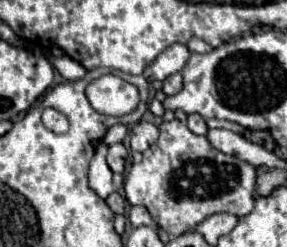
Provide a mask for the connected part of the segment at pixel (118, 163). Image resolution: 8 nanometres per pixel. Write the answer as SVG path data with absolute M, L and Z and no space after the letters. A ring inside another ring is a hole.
M115 143L109 147L109 153L107 153L107 163L111 167L113 173L123 173L125 169L125 159L129 157L127 149L123 147L123 143Z

